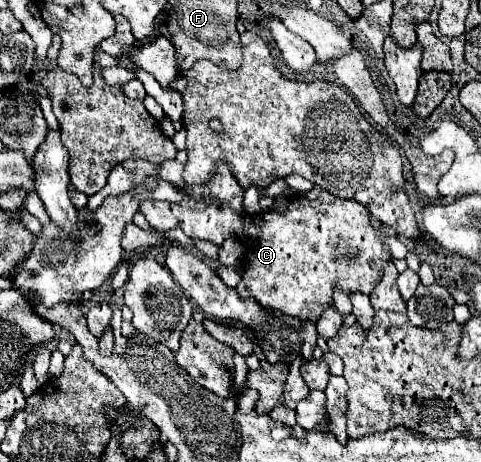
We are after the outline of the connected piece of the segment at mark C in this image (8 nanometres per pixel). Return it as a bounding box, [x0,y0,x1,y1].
[172,163,390,323]

